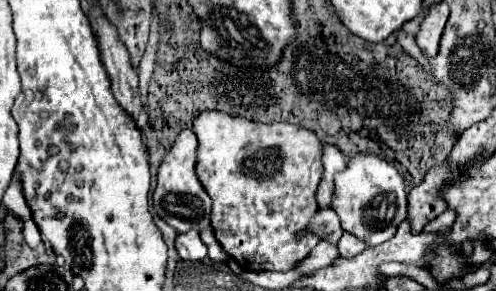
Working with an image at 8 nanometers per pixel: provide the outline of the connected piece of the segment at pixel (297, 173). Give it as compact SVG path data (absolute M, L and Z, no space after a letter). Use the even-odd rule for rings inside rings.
M203 111L195 121L193 121L193 131L195 131L195 135L197 135L197 139L199 139L199 153L197 153L197 177L199 177L199 181L201 181L201 185L205 187L205 191L207 191L207 195L213 199L213 211L211 211L211 227L213 227L213 231L215 231L215 237L217 237L217 241L219 241L219 245L225 249L225 253L227 255L231 255L245 271L289 271L289 269L293 269L295 267L295 263L299 263L299 261L303 261L309 253L311 253L311 249L321 241L315 233L311 233L311 231L307 231L307 227L309 227L309 221L315 217L315 213L317 213L317 201L315 201L315 191L317 191L317 183L319 183L319 179L321 179L321 173L323 173L323 163L321 163L321 147L323 147L323 143L315 137L315 133L313 131L309 131L309 129L303 129L303 127L299 127L299 125L291 125L291 123L271 123L271 125L267 125L267 123L253 123L253 121L247 121L247 119L241 119L241 117L233 117L233 115L227 115L227 113L221 113L221 111ZM301 229L305 229L307 231L307 235L303 237L303 239L295 239L295 233L297 231L301 231Z

